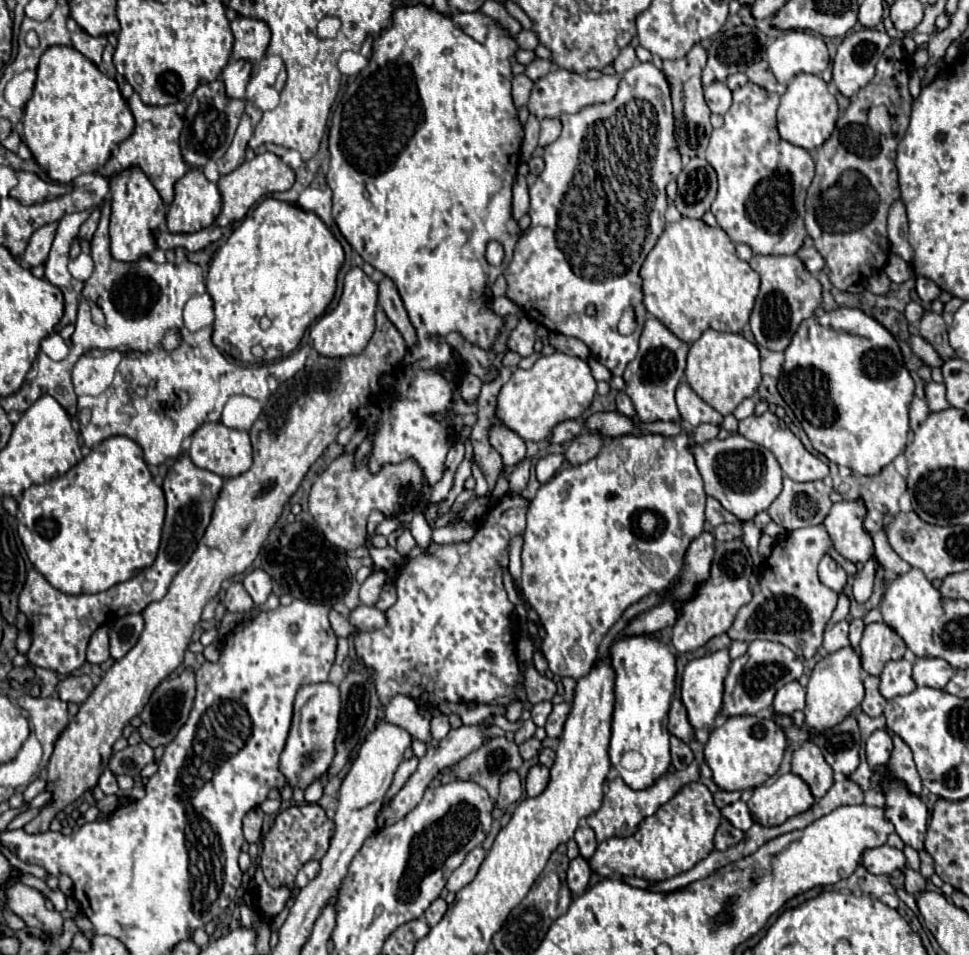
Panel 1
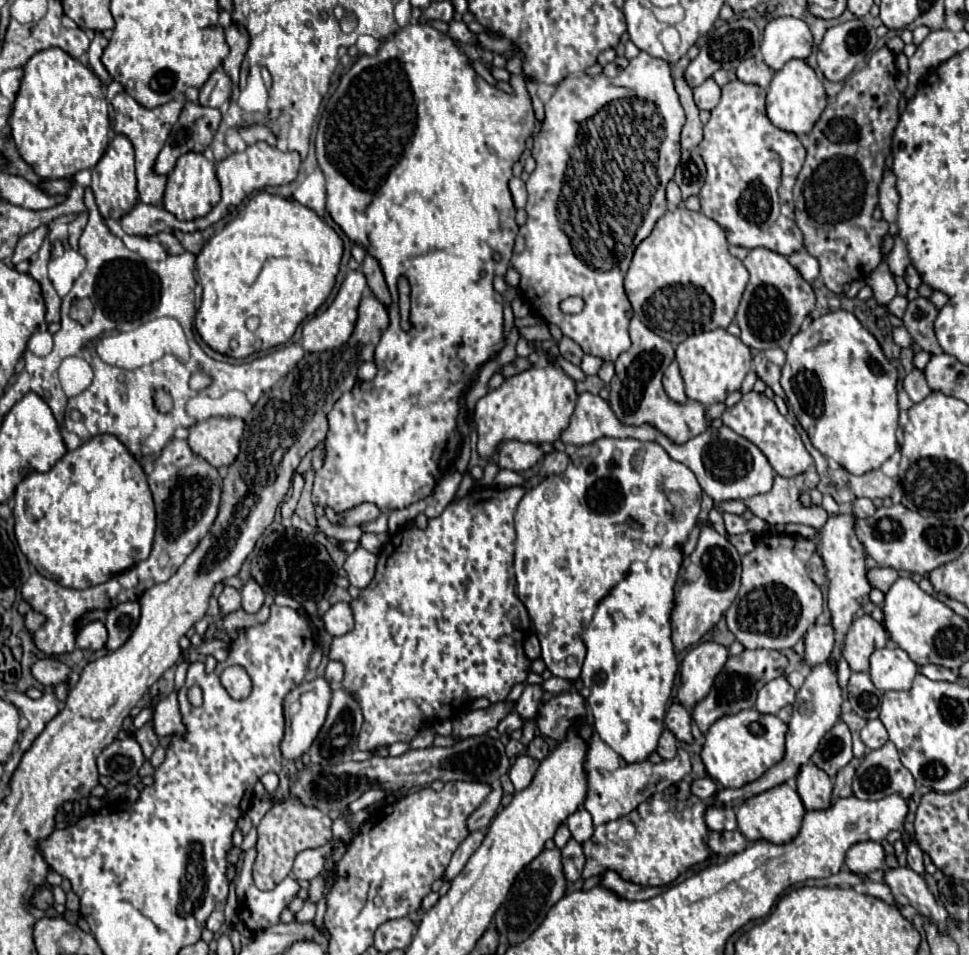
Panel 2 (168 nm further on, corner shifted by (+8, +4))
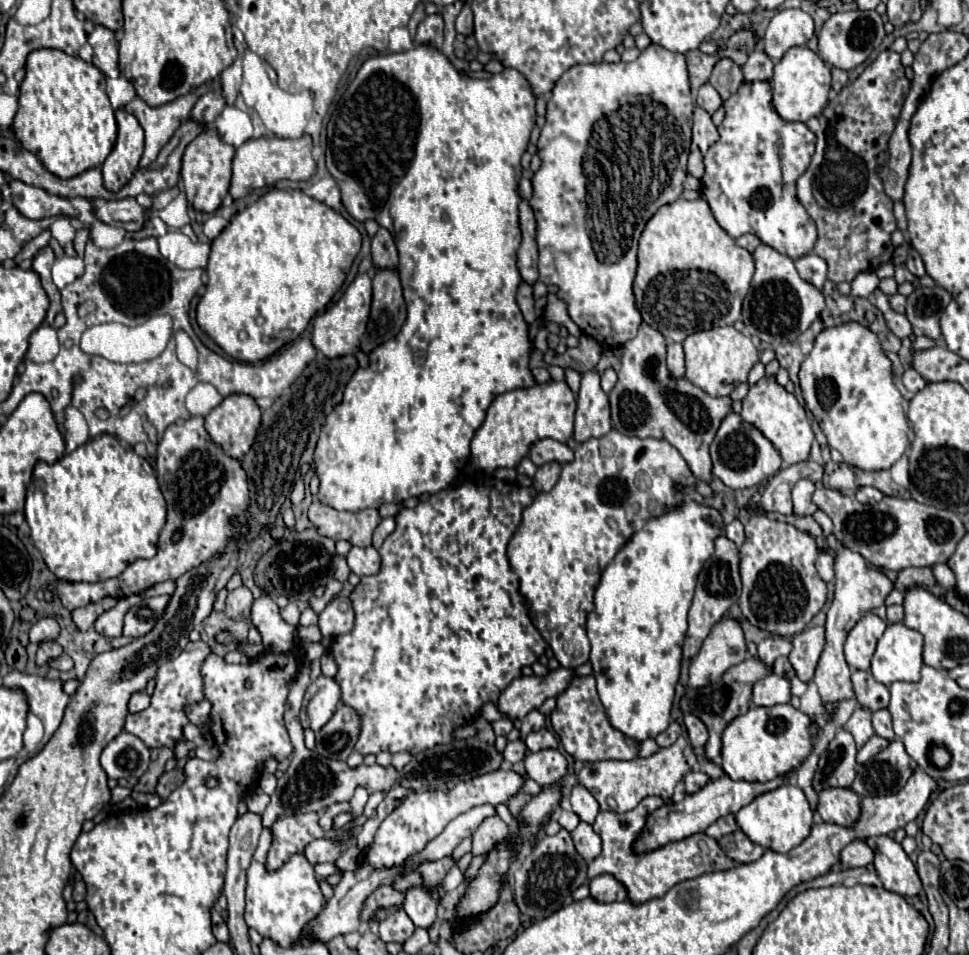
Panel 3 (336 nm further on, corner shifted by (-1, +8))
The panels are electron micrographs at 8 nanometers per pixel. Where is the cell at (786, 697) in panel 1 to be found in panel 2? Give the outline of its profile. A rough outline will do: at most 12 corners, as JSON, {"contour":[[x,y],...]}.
{"contour":[[785,676],[767,682],[757,696],[761,714],[793,704],[795,688]]}

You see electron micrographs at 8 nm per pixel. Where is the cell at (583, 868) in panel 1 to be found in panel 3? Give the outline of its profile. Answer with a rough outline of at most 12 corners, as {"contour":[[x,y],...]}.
{"contour":[[588,822],[572,830],[578,854],[592,862],[602,852],[600,836]]}

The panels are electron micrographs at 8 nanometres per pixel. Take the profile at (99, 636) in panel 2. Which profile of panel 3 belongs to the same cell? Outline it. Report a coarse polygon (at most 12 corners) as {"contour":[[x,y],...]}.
{"contour":[[142,594],[118,598],[94,628],[108,636],[122,636],[124,614],[142,600]]}

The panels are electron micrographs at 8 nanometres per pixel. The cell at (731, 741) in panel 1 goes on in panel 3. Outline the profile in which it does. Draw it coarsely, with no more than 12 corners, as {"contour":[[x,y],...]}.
{"contour":[[792,704],[750,706],[722,734],[732,780],[802,766],[820,726]]}

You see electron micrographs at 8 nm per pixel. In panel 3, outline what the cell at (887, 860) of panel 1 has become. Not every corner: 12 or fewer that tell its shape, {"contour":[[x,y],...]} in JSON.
{"contour":[[864,840],[850,842],[840,852],[844,870],[868,866],[874,860]]}

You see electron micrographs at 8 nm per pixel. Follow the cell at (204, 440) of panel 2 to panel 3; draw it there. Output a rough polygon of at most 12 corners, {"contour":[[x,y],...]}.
{"contour":[[248,394],[224,398],[206,430],[240,460],[256,440],[262,412]]}

